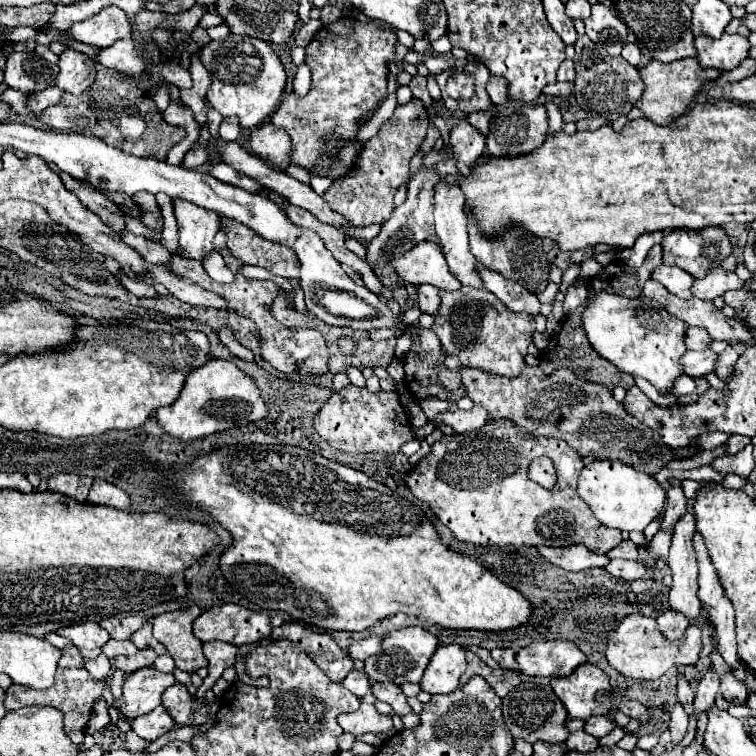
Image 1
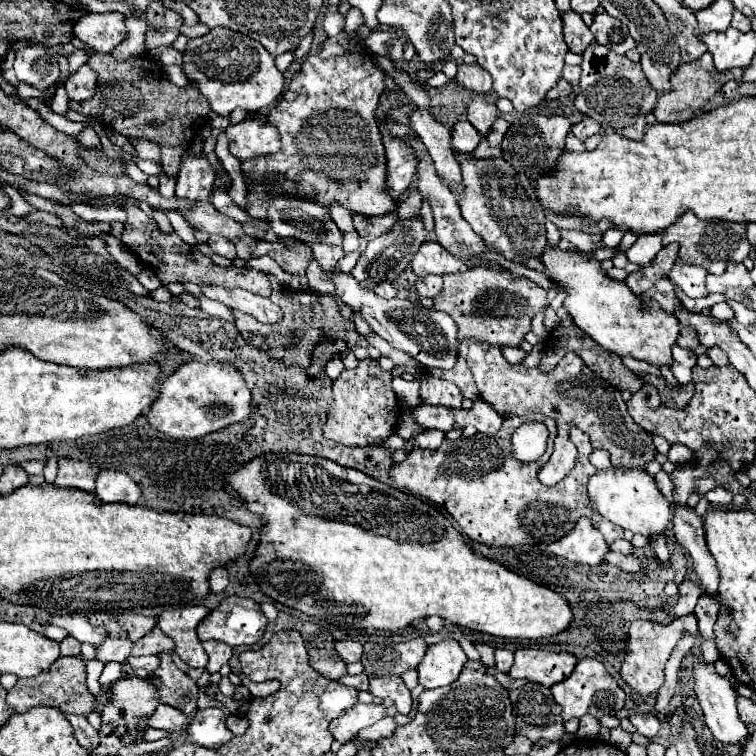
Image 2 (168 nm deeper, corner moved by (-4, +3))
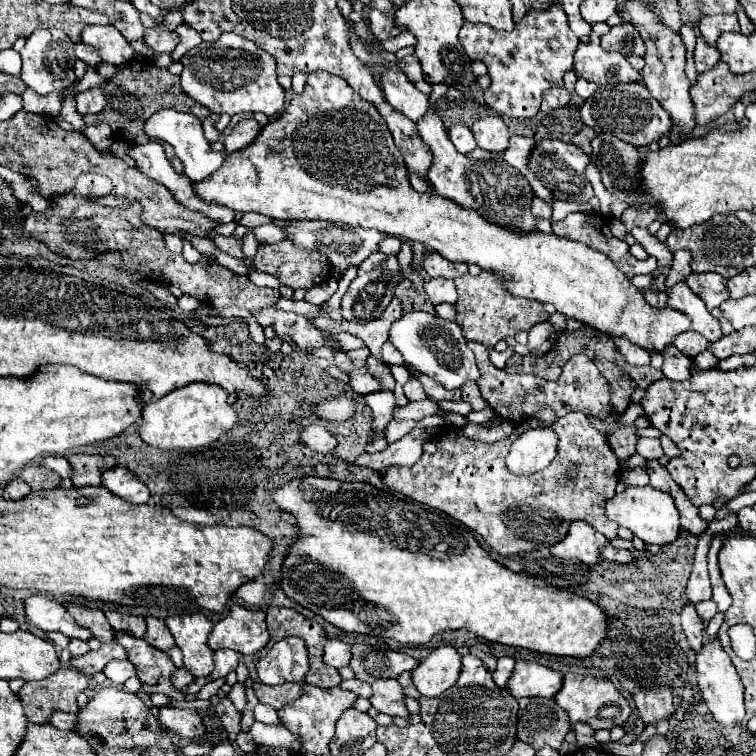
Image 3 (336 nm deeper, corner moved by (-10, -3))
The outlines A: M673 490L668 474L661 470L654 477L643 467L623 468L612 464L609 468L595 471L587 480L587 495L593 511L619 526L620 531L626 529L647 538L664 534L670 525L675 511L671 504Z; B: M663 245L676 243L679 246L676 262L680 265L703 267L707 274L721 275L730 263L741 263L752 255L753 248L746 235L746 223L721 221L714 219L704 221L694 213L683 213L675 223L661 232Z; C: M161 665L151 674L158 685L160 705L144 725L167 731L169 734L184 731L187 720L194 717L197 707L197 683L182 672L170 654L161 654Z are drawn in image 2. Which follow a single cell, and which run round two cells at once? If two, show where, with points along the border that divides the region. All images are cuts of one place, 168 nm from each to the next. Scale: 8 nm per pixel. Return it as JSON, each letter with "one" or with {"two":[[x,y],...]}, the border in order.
{"A":{"two":[[655,477],[655,485],[671,501]]},"B":"one","C":{"two":[[160,702],[174,706],[188,718]]}}

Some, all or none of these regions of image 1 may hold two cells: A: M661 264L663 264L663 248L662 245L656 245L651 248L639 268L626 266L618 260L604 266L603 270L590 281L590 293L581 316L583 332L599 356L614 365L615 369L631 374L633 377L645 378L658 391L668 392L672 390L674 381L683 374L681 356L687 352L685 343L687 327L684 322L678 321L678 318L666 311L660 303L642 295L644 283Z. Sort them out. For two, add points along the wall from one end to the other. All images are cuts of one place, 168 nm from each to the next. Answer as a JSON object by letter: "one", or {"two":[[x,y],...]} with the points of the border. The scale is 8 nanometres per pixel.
{"A":{"two":[[590,292],[604,290],[631,298],[641,295]]}}

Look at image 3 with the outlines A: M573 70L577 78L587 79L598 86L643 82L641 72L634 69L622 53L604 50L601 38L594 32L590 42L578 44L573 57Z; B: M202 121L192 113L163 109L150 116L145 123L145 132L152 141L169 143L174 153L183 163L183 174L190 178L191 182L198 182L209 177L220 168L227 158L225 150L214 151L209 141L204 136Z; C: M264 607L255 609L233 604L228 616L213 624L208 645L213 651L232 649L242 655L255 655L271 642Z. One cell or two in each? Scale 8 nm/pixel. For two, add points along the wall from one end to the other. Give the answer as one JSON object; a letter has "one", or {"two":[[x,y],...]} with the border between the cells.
{"A":"one","B":"one","C":"one"}

